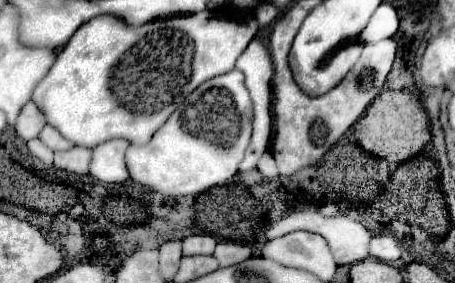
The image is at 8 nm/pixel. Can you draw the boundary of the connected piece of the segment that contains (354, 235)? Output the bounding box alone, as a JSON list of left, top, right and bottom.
[264,211,372,265]

